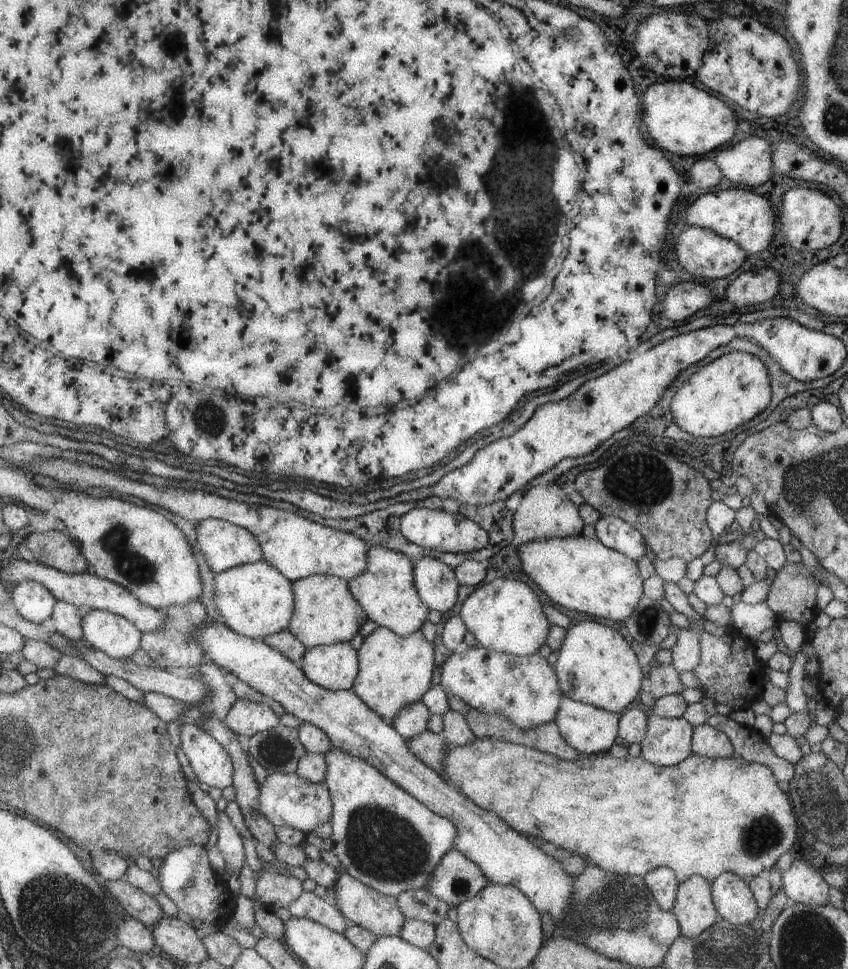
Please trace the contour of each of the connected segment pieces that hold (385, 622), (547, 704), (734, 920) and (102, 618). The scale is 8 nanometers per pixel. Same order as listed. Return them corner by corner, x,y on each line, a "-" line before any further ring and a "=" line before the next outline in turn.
369,547
366,558
367,564
364,572
347,581
351,596
360,604
367,618
376,622
379,627
388,628
397,636
407,636
409,633
415,632
426,619
429,608
420,601
412,586
412,562
403,553
383,547
=
481,645
451,653
443,663
439,685
448,697
456,696
481,712
501,713
523,730
554,722
556,708
563,698
553,667
537,651
516,657
=
733,873
719,874
710,883
712,901
719,918
729,924
751,924
759,908
744,879
=
101,609
82,617
82,639
114,659
126,659
140,648
141,633
128,620

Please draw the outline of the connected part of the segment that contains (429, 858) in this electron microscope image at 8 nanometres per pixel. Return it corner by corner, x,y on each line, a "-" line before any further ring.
333,746
323,756
326,764
324,781
332,804
332,833
325,840
313,832
307,833
304,834
303,842
316,846
319,850
333,852
339,859
343,872
381,894
395,898
400,892
423,889
439,859
452,848
456,833
453,824
424,807
414,796
392,783
363,759
352,757

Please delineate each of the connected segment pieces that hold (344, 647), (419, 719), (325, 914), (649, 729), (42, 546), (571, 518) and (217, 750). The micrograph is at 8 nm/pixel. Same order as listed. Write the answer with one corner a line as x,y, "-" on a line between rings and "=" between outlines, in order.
348,642
317,645
302,654
303,674
330,691
352,690
358,671
357,651
=
419,700
410,705
401,707
391,719
390,725
397,731
397,734
407,740
412,736
423,732
430,712
427,707
=
303,891
288,904
287,909
291,916
312,920
339,934
342,934
349,924
331,901
326,898
319,898
311,891
=
647,716
645,736
640,740
640,757
660,767
670,767
685,760
691,752
694,727
682,716
664,719
=
54,529
40,533
29,531
24,540
38,563
70,575
89,571
85,557
68,534
=
554,483
530,486
521,497
511,521
513,527
512,543
519,546
538,538
563,538
581,533
584,522
578,513
578,507
567,498
=
199,724
181,726
180,747
199,782
221,790
232,786
230,756

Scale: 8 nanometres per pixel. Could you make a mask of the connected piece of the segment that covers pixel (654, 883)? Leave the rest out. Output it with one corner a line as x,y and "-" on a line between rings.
657,867
646,872
642,879
659,908
670,911
676,897
678,882
674,872
667,867

